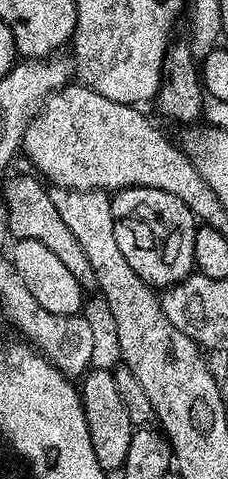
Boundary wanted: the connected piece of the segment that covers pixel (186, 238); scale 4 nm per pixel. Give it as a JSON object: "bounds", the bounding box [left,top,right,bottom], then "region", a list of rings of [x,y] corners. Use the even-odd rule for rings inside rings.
{"bounds":[112,188,198,279],"region":[[[127,188],[112,198],[115,239],[140,277],[184,279],[194,272],[198,218],[175,195],[161,189]]]}

